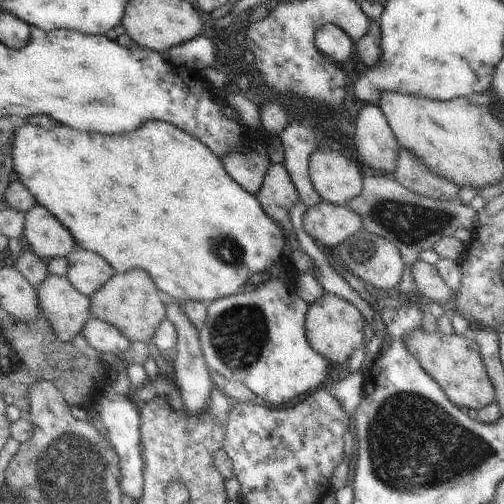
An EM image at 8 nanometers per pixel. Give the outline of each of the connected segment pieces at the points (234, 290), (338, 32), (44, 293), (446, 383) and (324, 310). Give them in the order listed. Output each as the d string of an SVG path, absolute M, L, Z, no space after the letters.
M146 122L142 128L134 130L132 134L122 134L122 136L104 136L104 134L88 134L88 132L78 132L78 130L72 130L68 126L56 126L53 130L45 130L40 126L30 125L29 123L22 128L17 128L15 130L14 138L14 165L13 168L14 176L19 178L23 183L24 187L27 187L30 190L30 193L33 195L33 198L41 206L44 206L44 209L47 209L55 218L67 228L67 230L72 234L74 241L77 243L77 247L80 249L85 249L86 251L94 252L95 254L100 254L109 264L112 266L112 269L117 274L123 274L129 271L130 269L143 269L145 272L148 272L148 275L152 278L152 281L156 284L156 287L159 289L162 295L168 297L172 300L176 300L180 303L185 301L206 301L212 302L214 300L231 296L238 293L238 290L243 290L244 286L249 282L250 278L254 274L258 274L263 271L268 271L271 267L274 267L278 264L279 257L282 256L285 252L288 251L288 240L286 238L286 233L284 230L279 229L272 217L268 216L266 212L262 209L260 202L256 195L248 193L240 184L237 184L224 169L222 160L213 154L200 140L193 138L190 134L184 134L180 128L168 124L168 122Z
M327 23L316 31L314 39L320 53L340 64L346 62L354 50L354 42L344 33L344 30L331 23Z
M50 275L37 292L41 312L50 322L53 332L64 343L72 343L76 336L81 335L86 322L92 316L90 311L91 298L76 290L67 277L58 277L57 275Z
M420 328L406 337L405 343L406 347L419 359L423 370L434 378L446 397L456 407L479 411L492 403L497 403L495 387L486 371L481 349L469 334L446 335L438 329L428 333L424 328Z
M326 293L317 302L309 305L305 315L306 339L312 349L330 363L340 366L351 358L364 340L364 318L349 301Z

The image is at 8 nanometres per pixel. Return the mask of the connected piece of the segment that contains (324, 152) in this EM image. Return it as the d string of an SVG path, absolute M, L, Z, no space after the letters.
M329 148L318 149L312 154L309 176L321 201L348 205L362 193L362 172L358 164Z

